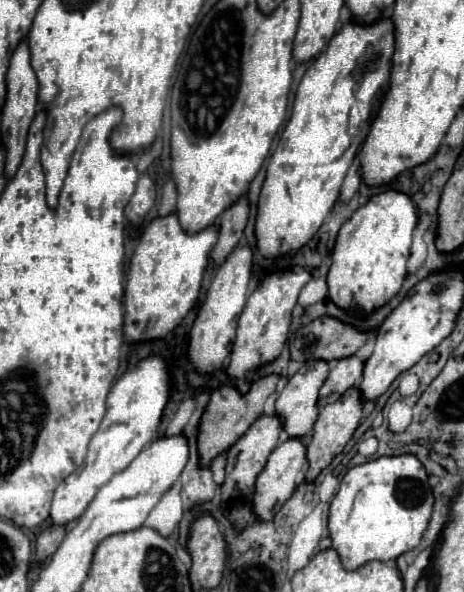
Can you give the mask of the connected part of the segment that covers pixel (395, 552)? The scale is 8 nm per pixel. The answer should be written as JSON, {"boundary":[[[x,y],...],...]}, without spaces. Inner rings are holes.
{"boundary":[[[415,455],[379,457],[351,467],[329,507],[329,535],[343,567],[353,571],[363,563],[397,559],[415,549],[427,529],[433,501],[427,471]]]}

